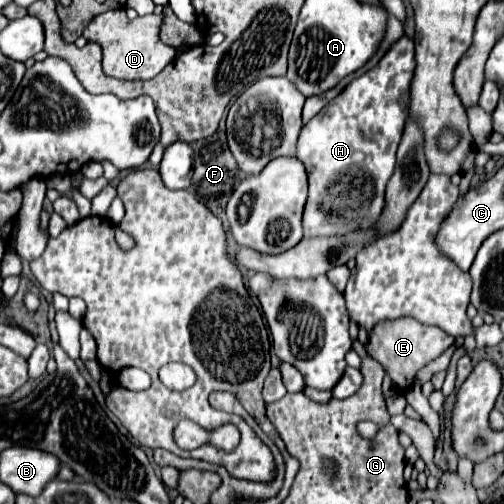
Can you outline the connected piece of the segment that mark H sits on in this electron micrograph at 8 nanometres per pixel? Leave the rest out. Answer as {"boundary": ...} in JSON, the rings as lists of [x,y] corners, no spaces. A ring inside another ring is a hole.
{"boundary":[[[403,36],[375,68],[351,80],[337,98],[303,126],[297,158],[309,174],[309,198],[303,212],[307,238],[367,230],[379,218],[385,204],[385,184],[391,178],[395,152],[407,120],[413,66],[413,40]],[[357,126],[367,126],[367,136]]]}

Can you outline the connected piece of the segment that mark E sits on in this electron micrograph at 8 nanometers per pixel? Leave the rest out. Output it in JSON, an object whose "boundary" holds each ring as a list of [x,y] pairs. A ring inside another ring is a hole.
{"boundary":[[[401,318],[397,322],[383,322],[381,326],[375,326],[373,332],[369,332],[367,354],[383,364],[399,390],[407,390],[413,384],[417,370],[441,356],[453,342],[455,338],[437,326],[425,326],[413,318]]]}

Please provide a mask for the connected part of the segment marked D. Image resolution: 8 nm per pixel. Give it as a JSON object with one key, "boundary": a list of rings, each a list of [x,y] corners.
{"boundary":[[[119,8],[119,10],[109,10],[109,12],[103,12],[99,16],[95,16],[83,30],[83,36],[87,42],[95,42],[101,46],[103,50],[103,70],[107,76],[113,76],[113,78],[119,78],[119,80],[151,80],[153,76],[157,76],[175,56],[177,52],[169,46],[165,46],[159,38],[157,38],[157,32],[159,32],[159,26],[161,26],[161,14],[149,14],[149,16],[137,16],[135,20],[127,20],[125,16],[125,10]]]}

